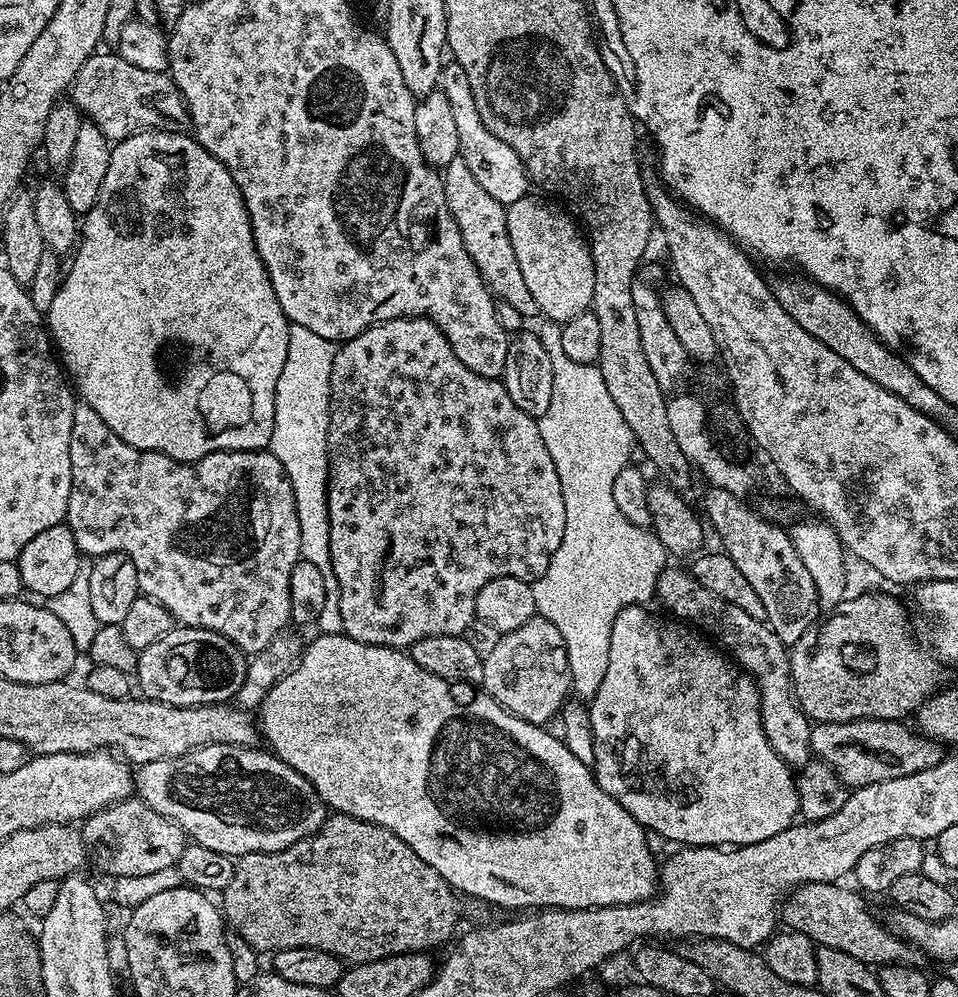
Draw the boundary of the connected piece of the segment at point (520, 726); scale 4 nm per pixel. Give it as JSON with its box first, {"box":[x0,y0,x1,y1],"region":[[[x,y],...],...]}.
{"box":[258,634,658,910],"region":[[[320,634],[317,637],[317,640],[310,642],[308,640],[303,645],[303,652],[297,663],[265,694],[265,698],[258,709],[258,732],[262,740],[269,744],[265,745],[270,749],[272,755],[279,758],[282,762],[286,762],[286,766],[296,770],[302,778],[306,778],[306,782],[310,782],[310,786],[314,786],[316,793],[324,799],[325,804],[328,805],[333,813],[342,816],[353,816],[362,822],[377,824],[394,834],[398,834],[398,838],[402,838],[402,842],[406,842],[406,846],[410,846],[414,850],[414,854],[418,854],[418,858],[422,858],[422,862],[426,862],[426,866],[434,866],[434,870],[438,870],[438,874],[442,874],[444,881],[457,893],[463,894],[465,892],[466,895],[473,896],[476,900],[485,900],[486,903],[497,904],[500,908],[520,908],[516,910],[613,908],[615,904],[637,904],[656,895],[658,891],[658,860],[652,857],[652,852],[648,849],[647,838],[649,839],[649,837],[646,835],[646,829],[618,801],[610,798],[610,794],[606,794],[606,790],[602,790],[602,786],[596,780],[593,769],[587,764],[578,762],[578,758],[574,758],[574,754],[570,754],[570,750],[566,750],[564,741],[550,738],[550,735],[547,734],[541,725],[531,724],[514,714],[510,714],[510,710],[506,710],[494,697],[487,694],[479,694],[480,696],[474,697],[473,700],[459,700],[452,693],[453,685],[449,681],[438,678],[438,674],[430,674],[430,670],[422,670],[422,666],[418,666],[418,662],[414,662],[407,651],[399,648],[383,648],[382,646],[374,646],[366,642],[358,642],[354,638],[343,634],[338,636]]]}

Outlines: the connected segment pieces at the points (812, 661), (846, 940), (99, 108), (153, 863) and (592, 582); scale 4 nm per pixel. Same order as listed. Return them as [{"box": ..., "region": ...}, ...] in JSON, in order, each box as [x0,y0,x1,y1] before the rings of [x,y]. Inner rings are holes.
[{"box":[788,592,942,724],"region":[[[872,592],[869,596],[849,595],[823,620],[819,627],[808,628],[806,634],[790,646],[788,654],[792,689],[796,691],[796,701],[809,721],[817,724],[868,719],[903,721],[911,717],[922,702],[941,691],[942,665],[931,651],[923,652],[916,645],[912,628],[908,625],[908,612],[894,597],[883,596],[880,592]]]},{"box":[782,882,917,966],"region":[[[814,882],[793,888],[782,904],[783,923],[785,920],[788,923],[785,925],[791,931],[810,937],[813,944],[821,948],[842,950],[842,954],[850,954],[850,958],[858,958],[858,962],[869,966],[916,964],[917,949],[896,935],[883,919],[879,920],[868,909],[864,901],[867,899],[859,891],[844,886],[840,882]]]},{"box":[70,51,188,142],"region":[[[99,51],[82,64],[70,85],[71,103],[102,130],[110,142],[125,140],[136,132],[179,132],[187,125],[188,105],[168,72],[139,69],[119,53]]]},{"box":[82,798,186,878],"region":[[[129,798],[103,808],[101,812],[94,812],[82,824],[84,845],[88,847],[91,863],[96,863],[100,872],[105,872],[108,878],[126,875],[144,875],[157,873],[158,870],[174,868],[182,854],[186,843],[186,833],[170,818],[158,814],[152,808],[147,808],[139,798]]]},{"box":[531,324,670,702],"region":[[[542,324],[538,335],[542,346],[546,346],[546,354],[550,354],[550,363],[554,365],[554,398],[550,398],[550,410],[539,417],[538,423],[542,442],[546,442],[546,450],[550,450],[550,458],[554,458],[558,482],[562,482],[566,534],[562,534],[562,546],[558,546],[554,558],[550,558],[546,574],[531,581],[531,585],[537,613],[554,622],[554,626],[558,626],[558,634],[562,634],[562,642],[566,642],[572,675],[571,691],[581,701],[591,702],[602,686],[602,678],[606,678],[614,618],[623,608],[629,608],[631,604],[647,605],[647,600],[655,597],[656,583],[665,568],[669,567],[670,557],[655,532],[634,526],[630,518],[622,518],[622,510],[618,510],[618,505],[614,503],[614,478],[618,478],[623,468],[629,467],[631,460],[628,459],[632,456],[632,448],[634,452],[634,441],[630,426],[626,426],[626,418],[622,418],[618,406],[614,406],[614,398],[610,398],[610,390],[606,390],[606,381],[602,379],[599,367],[566,358],[566,350],[562,350],[560,324]]]}]

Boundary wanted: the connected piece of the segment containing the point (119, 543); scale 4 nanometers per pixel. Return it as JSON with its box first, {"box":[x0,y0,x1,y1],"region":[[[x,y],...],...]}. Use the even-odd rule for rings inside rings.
{"box":[66,402,302,654],"region":[[[80,402],[74,410],[74,426],[70,426],[70,470],[72,471],[72,485],[66,523],[74,534],[80,553],[85,557],[95,558],[124,552],[126,558],[130,558],[130,562],[134,562],[134,566],[138,569],[138,586],[141,593],[150,597],[151,600],[157,600],[162,606],[166,606],[166,610],[170,610],[173,621],[177,625],[214,630],[230,638],[230,642],[234,642],[234,646],[238,646],[246,654],[262,651],[275,640],[276,636],[287,629],[284,627],[289,627],[292,619],[290,570],[302,559],[300,554],[302,537],[298,535],[298,510],[294,506],[294,490],[290,486],[290,478],[286,470],[282,470],[282,462],[278,462],[278,458],[274,458],[270,450],[255,448],[254,450],[215,452],[206,454],[206,458],[196,460],[193,464],[178,462],[161,452],[138,450],[122,442],[122,438],[118,438],[118,434],[114,434],[114,430],[110,430],[110,426],[102,422],[102,418],[98,418],[95,410],[90,410],[88,404]]]}

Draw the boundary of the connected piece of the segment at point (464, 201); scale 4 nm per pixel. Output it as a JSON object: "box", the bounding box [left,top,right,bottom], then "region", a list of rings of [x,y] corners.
{"box":[442,156,537,318],"region":[[[460,156],[454,157],[442,170],[446,202],[450,206],[450,214],[458,224],[462,234],[464,248],[470,254],[474,266],[480,271],[480,277],[490,282],[492,295],[505,300],[521,312],[525,318],[537,315],[537,306],[525,279],[522,278],[522,269],[518,266],[517,255],[510,244],[507,233],[507,207],[498,202],[498,198],[490,198],[482,186],[470,174],[466,162]]]}

